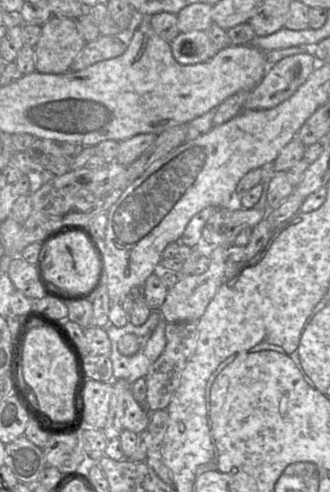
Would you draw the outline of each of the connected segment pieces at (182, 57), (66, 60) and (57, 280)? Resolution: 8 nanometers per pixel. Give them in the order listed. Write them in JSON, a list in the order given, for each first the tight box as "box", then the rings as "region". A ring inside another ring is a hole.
[{"box":[170,31,219,65],"region":[[[206,31],[180,32],[170,45],[173,57],[182,65],[205,63],[219,51]]]},{"box":[34,16,86,72],"region":[[[52,16],[41,26],[40,38],[34,47],[36,71],[67,72],[86,43],[75,19]]]},{"box":[43,232,102,292],"region":[[[71,232],[49,242],[43,261],[45,277],[54,285],[71,292],[91,292],[98,284],[102,271],[101,255],[85,232]]]}]

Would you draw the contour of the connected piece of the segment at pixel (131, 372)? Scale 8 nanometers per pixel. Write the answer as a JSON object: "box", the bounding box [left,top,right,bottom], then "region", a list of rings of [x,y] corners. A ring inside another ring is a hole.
{"box":[105,320,166,383],"region":[[[161,320],[148,336],[142,349],[132,356],[125,356],[118,350],[118,341],[123,335],[128,334],[126,325],[122,328],[108,325],[105,328],[111,341],[109,357],[112,363],[114,380],[122,379],[133,383],[139,378],[146,377],[150,367],[165,348],[166,324],[166,321]]]}

